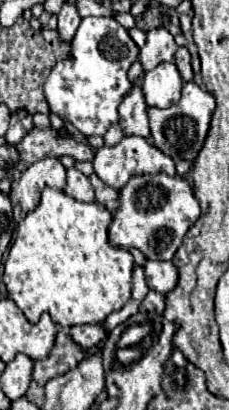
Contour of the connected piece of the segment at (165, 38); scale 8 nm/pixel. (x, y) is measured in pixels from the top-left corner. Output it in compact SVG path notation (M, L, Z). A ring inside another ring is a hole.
M166 29L148 31L146 45L140 49L140 55L138 55L144 73L152 71L156 65L164 61L174 61L176 49L178 45L174 43L174 37Z

